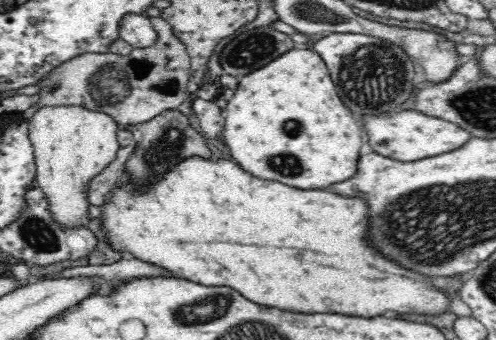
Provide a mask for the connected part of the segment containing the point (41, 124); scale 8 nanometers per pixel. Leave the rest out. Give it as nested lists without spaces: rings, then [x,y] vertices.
[[[82,106],[36,108],[36,112],[30,114],[28,126],[36,158],[36,182],[48,200],[50,218],[66,230],[86,228],[90,222],[86,218],[90,206],[88,186],[116,160],[118,150],[122,148],[118,142],[120,126],[110,114],[86,110]]]

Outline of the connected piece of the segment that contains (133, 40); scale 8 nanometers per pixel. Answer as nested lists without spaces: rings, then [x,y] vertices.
[[[126,14],[122,18],[120,36],[134,48],[148,48],[148,46],[156,44],[156,40],[158,40],[158,32],[152,26],[152,18],[146,14],[144,16],[142,14]]]

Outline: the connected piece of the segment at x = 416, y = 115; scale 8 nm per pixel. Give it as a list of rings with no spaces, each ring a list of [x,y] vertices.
[[[394,110],[384,116],[366,116],[364,118],[364,134],[368,136],[368,144],[376,154],[386,158],[394,158],[398,162],[418,162],[422,158],[434,158],[440,154],[448,154],[452,150],[462,148],[472,140],[472,134],[458,124],[452,124],[442,118],[432,118],[428,114],[416,110]]]

